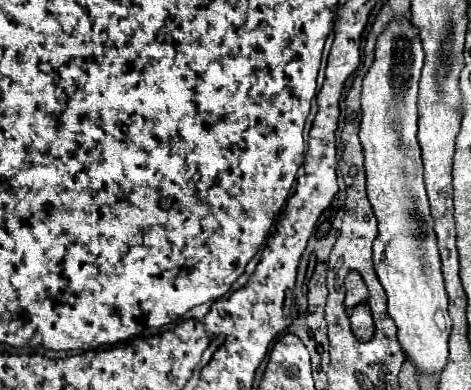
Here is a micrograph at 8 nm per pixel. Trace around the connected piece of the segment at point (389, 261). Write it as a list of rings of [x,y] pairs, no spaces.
[[[410,16],[392,18],[382,36],[378,36],[374,50],[374,64],[364,76],[362,82],[362,124],[360,124],[360,142],[364,148],[364,166],[366,166],[366,194],[378,218],[378,236],[374,240],[374,268],[378,280],[388,296],[388,314],[398,326],[398,340],[404,354],[414,362],[420,374],[438,374],[448,360],[448,336],[452,330],[452,320],[448,316],[448,294],[444,288],[440,254],[436,248],[434,222],[430,216],[428,196],[422,180],[422,158],[420,146],[416,140],[416,96],[418,96],[418,78],[424,62],[424,50],[418,36],[418,28],[412,24]]]

